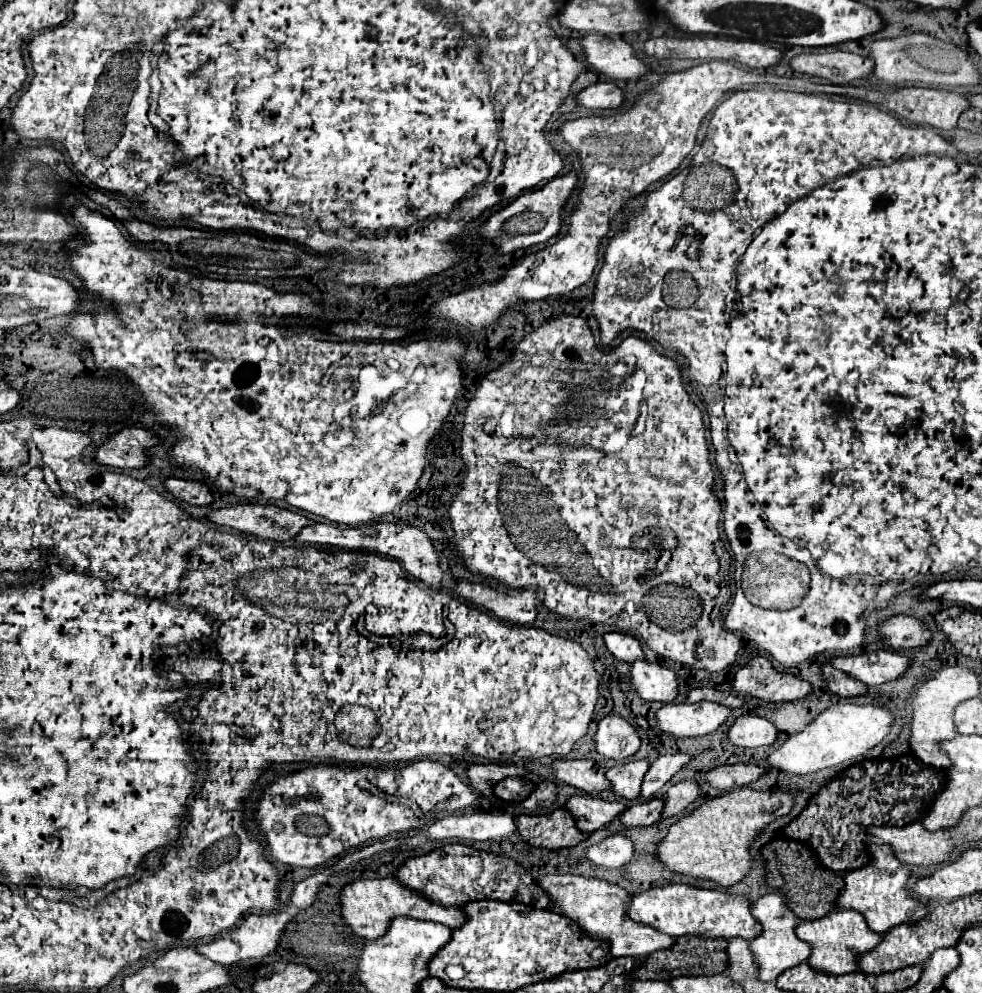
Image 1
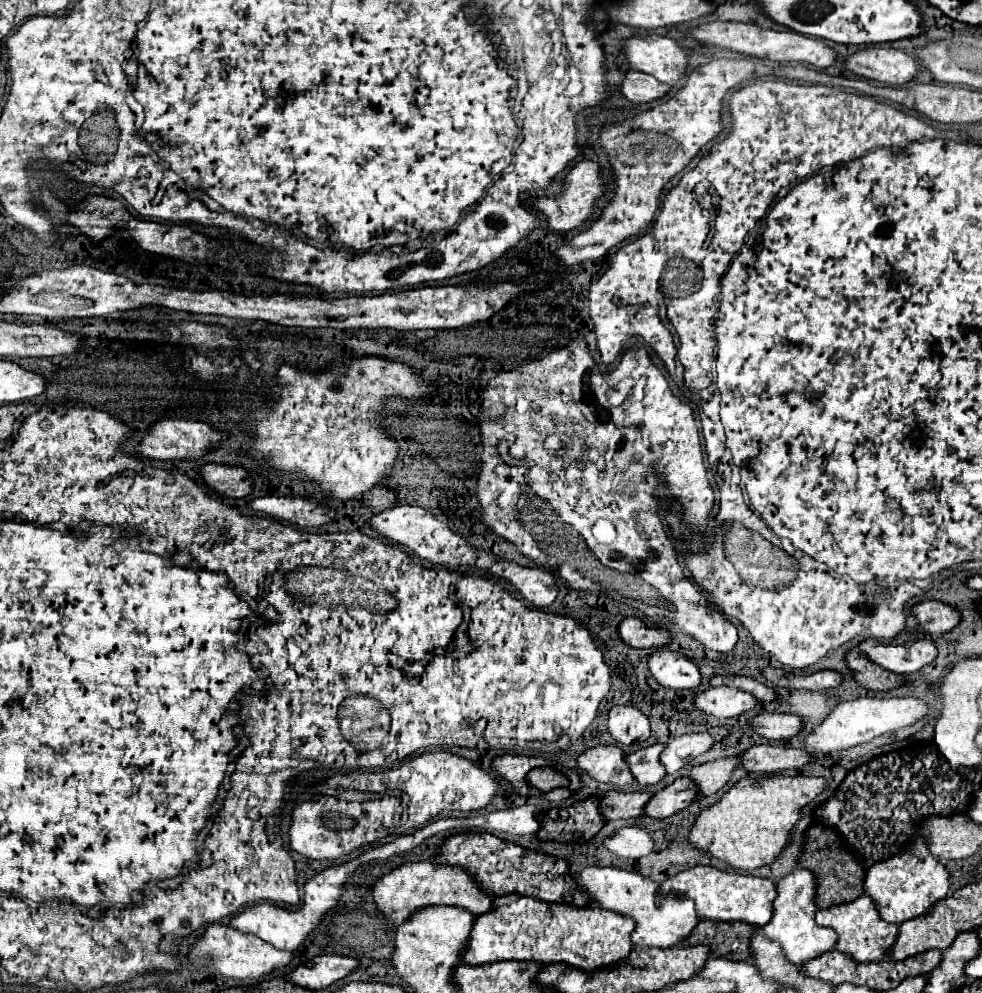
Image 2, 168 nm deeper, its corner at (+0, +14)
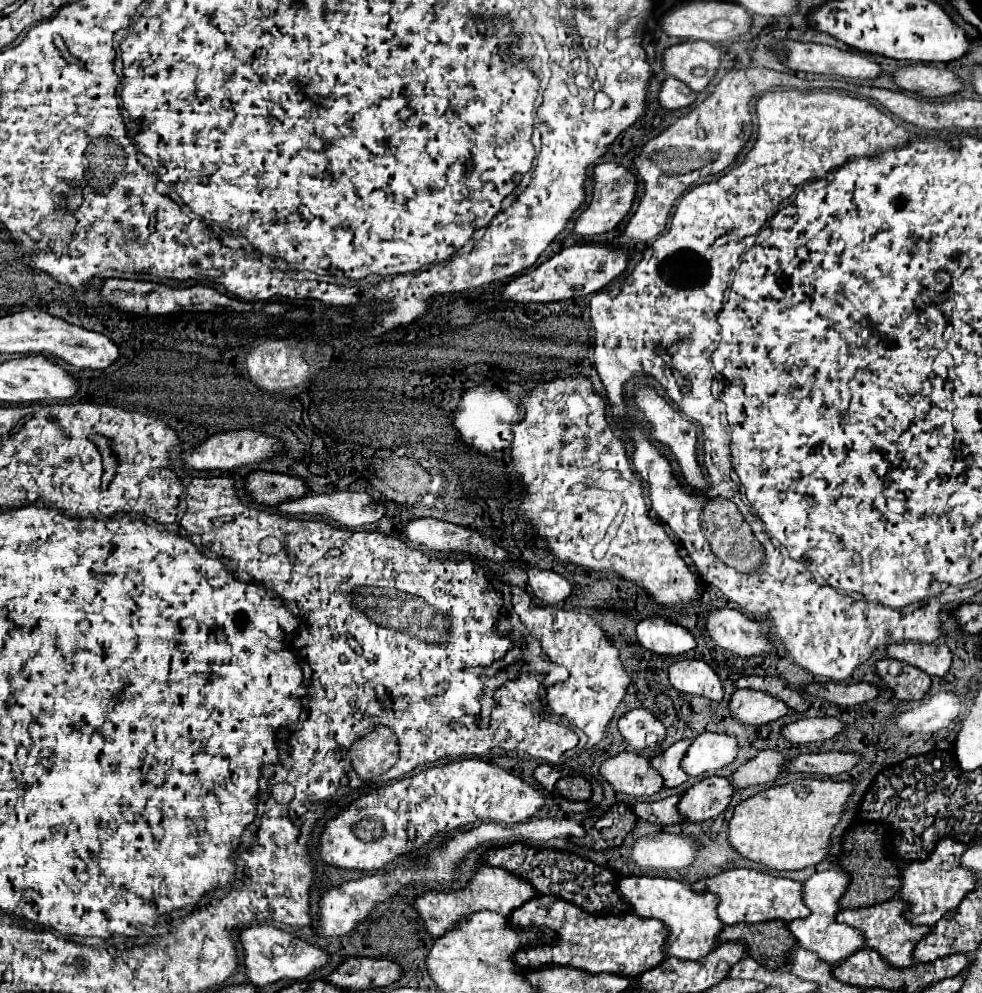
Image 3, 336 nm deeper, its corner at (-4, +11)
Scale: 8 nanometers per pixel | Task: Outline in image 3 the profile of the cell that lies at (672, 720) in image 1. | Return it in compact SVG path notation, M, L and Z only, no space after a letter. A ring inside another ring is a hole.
M735 690L729 710L743 724L751 726L771 724L791 712L783 700L775 700L775 696L759 690Z

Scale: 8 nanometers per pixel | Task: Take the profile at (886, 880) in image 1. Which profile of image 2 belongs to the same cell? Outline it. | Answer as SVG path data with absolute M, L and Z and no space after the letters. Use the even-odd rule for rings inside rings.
M915 833L915 837L909 839L905 849L887 861L873 863L865 871L865 881L863 881L863 891L869 895L883 921L887 923L903 923L907 919L919 917L931 909L933 903L943 899L949 891L949 873L945 871L943 863L931 857L927 849L927 841L923 839L921 833Z

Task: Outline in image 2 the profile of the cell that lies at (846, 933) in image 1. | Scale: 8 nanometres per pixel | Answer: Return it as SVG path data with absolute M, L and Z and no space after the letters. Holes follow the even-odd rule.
M861 895L855 901L841 903L841 905L829 907L829 909L819 909L815 913L815 923L835 929L835 933L837 933L835 949L841 953L847 953L849 957L853 957L859 963L861 961L867 961L867 963L881 961L897 937L897 927L879 917L875 903L867 895Z

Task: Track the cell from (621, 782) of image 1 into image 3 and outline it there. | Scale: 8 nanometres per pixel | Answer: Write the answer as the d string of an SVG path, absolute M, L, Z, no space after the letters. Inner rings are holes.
M681 740L673 746L669 746L663 754L651 758L649 762L653 764L653 768L657 768L663 774L665 786L673 788L673 786L681 786L689 776L681 770L681 760L685 756L685 752L689 750L691 740Z

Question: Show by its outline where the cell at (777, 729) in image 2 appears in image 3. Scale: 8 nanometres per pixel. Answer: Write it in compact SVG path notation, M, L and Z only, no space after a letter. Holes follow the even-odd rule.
M825 716L825 718L805 718L797 720L783 728L783 736L793 744L807 744L807 742L823 742L839 736L845 730L845 724L839 718Z

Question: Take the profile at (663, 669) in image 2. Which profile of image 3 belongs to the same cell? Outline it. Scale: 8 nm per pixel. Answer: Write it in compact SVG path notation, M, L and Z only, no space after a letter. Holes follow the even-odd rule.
M679 660L669 668L671 684L685 694L701 694L709 700L723 700L723 686L717 672L703 660Z

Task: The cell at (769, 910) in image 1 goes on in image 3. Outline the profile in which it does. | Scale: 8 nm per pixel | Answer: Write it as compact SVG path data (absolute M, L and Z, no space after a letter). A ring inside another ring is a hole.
M833 868L827 872L817 872L813 874L807 882L805 882L805 904L811 910L811 916L803 918L803 920L795 920L789 924L791 934L797 936L799 946L805 950L815 952L819 958L831 962L831 964L839 964L841 960L847 960L851 954L855 954L857 950L861 950L865 946L865 936L859 928L847 926L847 924L839 924L835 920L839 908L839 900L843 898L843 894L847 892L847 884L851 882L849 874L843 868Z

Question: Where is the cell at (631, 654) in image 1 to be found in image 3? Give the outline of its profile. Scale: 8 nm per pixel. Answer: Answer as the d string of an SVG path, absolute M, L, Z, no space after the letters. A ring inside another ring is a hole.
M651 616L637 624L637 640L659 656L681 656L697 646L693 634L663 616Z

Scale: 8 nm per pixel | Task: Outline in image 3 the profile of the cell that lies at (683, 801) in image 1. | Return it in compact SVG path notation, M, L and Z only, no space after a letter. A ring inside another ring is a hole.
M761 750L747 764L739 766L739 770L729 780L735 788L745 788L751 784L769 784L783 774L787 762L789 758L777 750Z

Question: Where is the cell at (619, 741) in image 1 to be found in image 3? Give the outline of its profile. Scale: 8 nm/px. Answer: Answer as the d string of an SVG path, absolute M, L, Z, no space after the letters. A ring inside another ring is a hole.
M637 708L619 718L619 732L633 748L649 748L665 740L665 726L649 710Z

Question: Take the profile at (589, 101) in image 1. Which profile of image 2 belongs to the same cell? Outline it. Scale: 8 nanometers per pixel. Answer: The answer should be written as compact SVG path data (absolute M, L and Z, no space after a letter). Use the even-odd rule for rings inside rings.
M627 71L621 79L619 91L631 103L647 103L647 101L657 99L657 95L665 95L669 91L669 85L657 81L655 77L647 73Z

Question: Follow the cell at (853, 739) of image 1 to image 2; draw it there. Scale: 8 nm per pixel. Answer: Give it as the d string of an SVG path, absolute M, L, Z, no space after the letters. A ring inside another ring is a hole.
M859 697L851 701L843 701L833 711L819 723L809 735L803 739L803 747L809 753L831 753L831 751L841 751L849 749L861 743L869 743L871 739L897 731L905 725L911 725L919 719L929 717L929 707L921 699L911 699L911 697L889 697L889 699L879 699L879 697Z

